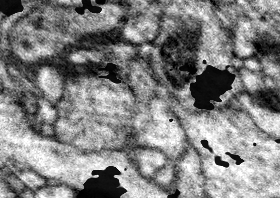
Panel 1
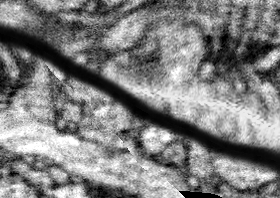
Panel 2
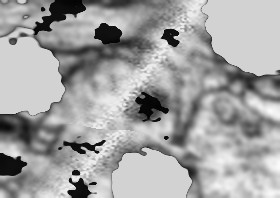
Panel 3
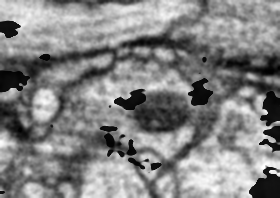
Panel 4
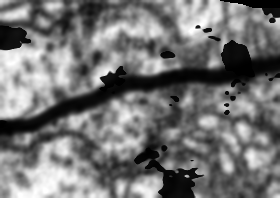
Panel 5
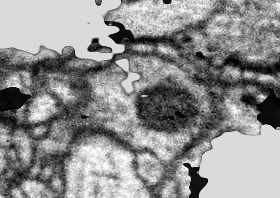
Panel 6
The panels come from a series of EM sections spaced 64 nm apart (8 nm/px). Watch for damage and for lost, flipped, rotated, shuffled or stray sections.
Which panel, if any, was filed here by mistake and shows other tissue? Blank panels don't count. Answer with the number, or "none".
5

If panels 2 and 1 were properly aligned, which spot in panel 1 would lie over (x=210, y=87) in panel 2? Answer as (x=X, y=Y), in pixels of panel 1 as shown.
(x=241, y=78)

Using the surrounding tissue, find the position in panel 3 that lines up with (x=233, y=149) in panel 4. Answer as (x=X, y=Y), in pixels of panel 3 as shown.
(x=227, y=143)

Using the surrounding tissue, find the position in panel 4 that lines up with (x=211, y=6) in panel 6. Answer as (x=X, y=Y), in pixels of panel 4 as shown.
(x=210, y=9)

